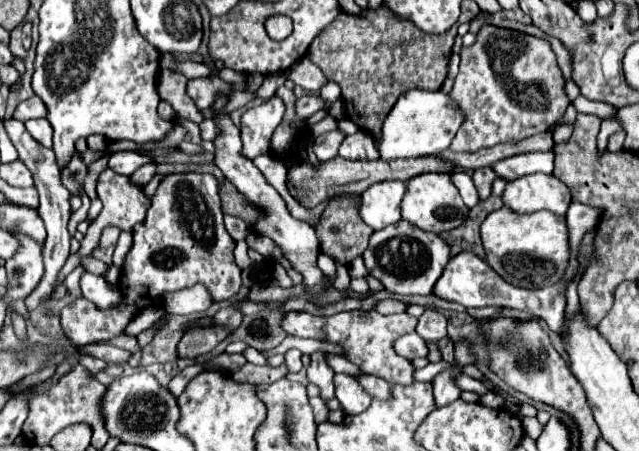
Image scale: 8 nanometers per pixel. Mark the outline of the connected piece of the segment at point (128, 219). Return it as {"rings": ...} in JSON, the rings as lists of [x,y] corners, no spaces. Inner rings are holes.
{"rings":[[[105,169],[105,171],[99,175],[99,179],[97,179],[97,195],[99,195],[99,199],[101,199],[101,203],[103,203],[103,209],[101,209],[99,217],[89,225],[89,231],[87,231],[85,239],[81,241],[81,249],[68,257],[65,265],[59,272],[57,287],[63,283],[69,273],[80,265],[80,258],[83,255],[89,255],[89,253],[95,249],[95,243],[99,241],[99,235],[101,235],[103,227],[107,227],[107,225],[117,225],[117,227],[123,229],[123,231],[131,231],[139,221],[143,221],[143,217],[145,217],[145,213],[147,213],[147,209],[149,209],[149,199],[145,197],[143,189],[135,187],[135,185],[129,181],[129,177],[119,175],[119,173],[113,173],[111,169]]]}

